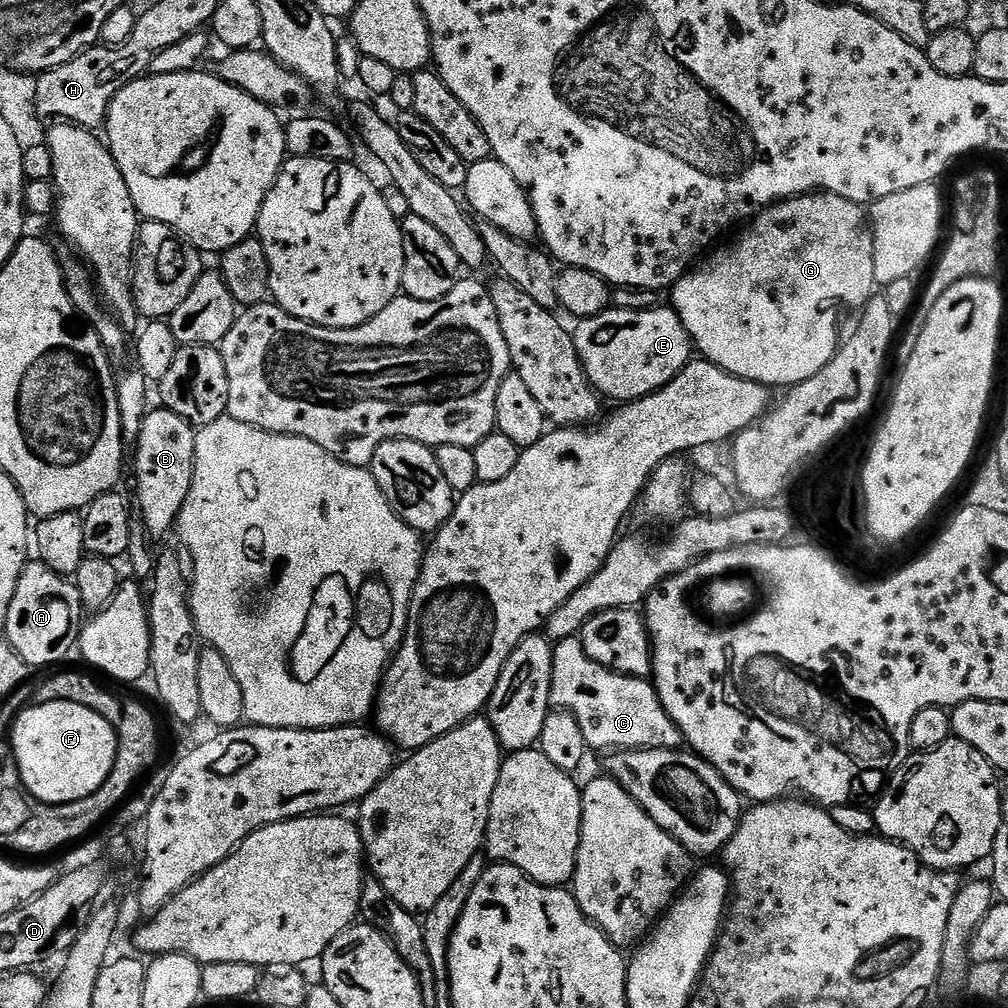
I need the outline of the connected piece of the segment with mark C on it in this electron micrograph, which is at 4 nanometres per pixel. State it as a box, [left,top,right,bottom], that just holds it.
[552,636,684,750]

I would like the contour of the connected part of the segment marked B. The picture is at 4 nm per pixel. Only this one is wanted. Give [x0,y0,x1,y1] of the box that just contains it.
[134,406,197,537]

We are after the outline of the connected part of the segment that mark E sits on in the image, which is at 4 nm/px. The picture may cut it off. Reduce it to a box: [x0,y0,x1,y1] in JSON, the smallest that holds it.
[574,306,694,402]

